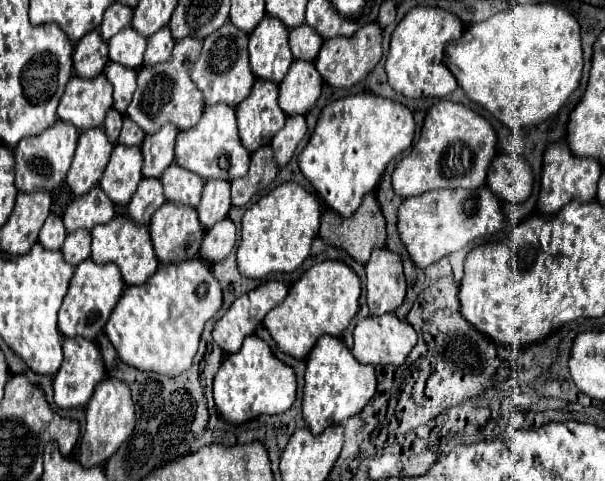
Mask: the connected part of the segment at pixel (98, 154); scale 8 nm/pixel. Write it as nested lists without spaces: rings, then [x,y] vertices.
[[[89,128],[87,132],[81,132],[73,164],[67,172],[67,184],[75,196],[83,196],[99,184],[111,150],[113,144],[107,140],[103,128]]]

